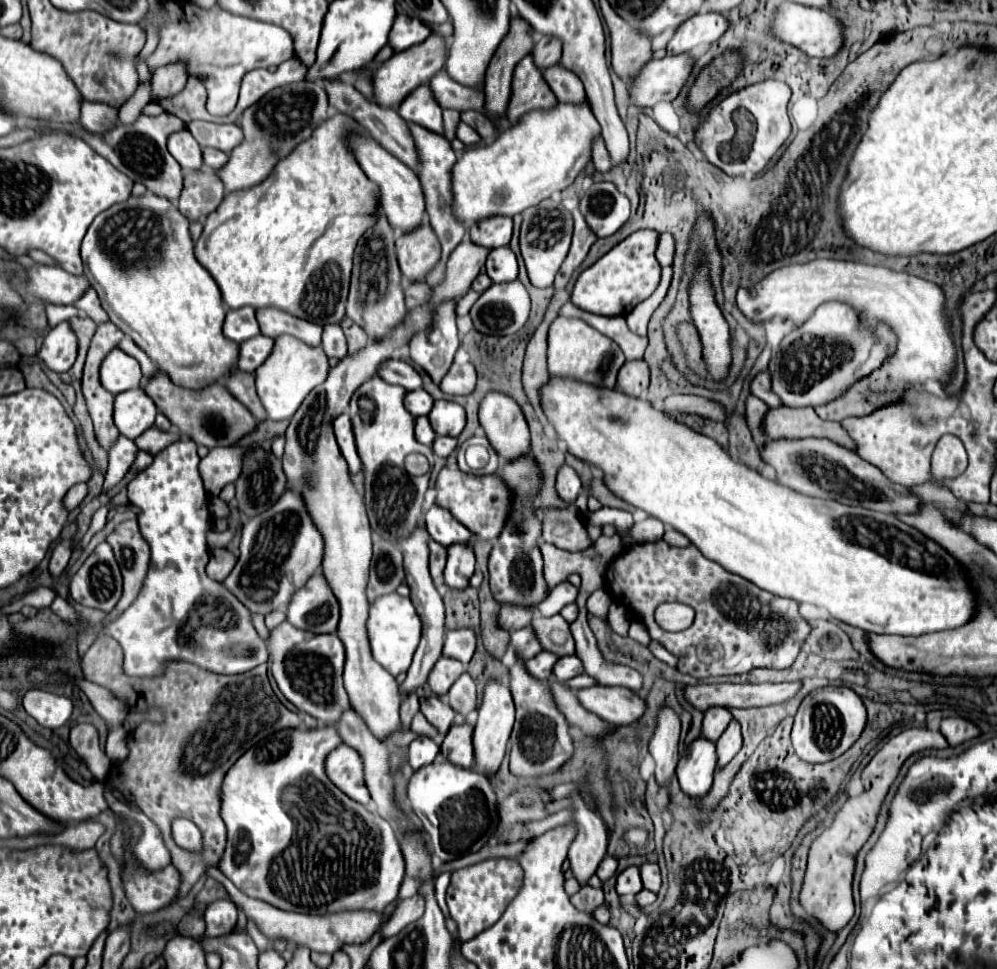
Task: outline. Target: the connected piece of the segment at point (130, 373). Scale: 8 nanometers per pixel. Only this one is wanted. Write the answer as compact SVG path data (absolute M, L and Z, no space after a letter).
M113 349L101 365L101 383L113 395L127 389L137 389L141 385L141 377L143 375L137 359L121 349Z

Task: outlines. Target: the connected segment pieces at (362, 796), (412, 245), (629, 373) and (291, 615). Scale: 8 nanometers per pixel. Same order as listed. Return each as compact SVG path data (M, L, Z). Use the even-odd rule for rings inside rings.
M341 743L325 759L325 773L335 787L361 805L369 805L371 795L363 783L363 761L355 749Z
M423 223L413 233L405 233L397 237L395 251L397 251L401 273L409 283L425 281L427 273L441 259L441 247L429 223Z
M643 361L623 363L619 377L617 377L617 387L631 397L643 397L647 387L649 387L649 367L647 367L647 363L643 363Z
M315 573L303 589L299 589L289 607L287 621L299 629L311 633L335 633L339 623L339 603L331 589L327 589L327 581L323 573Z

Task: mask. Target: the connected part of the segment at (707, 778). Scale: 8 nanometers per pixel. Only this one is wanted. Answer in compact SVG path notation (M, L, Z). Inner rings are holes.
M697 737L677 765L677 779L681 783L681 789L689 797L707 795L713 783L715 765L717 765L715 743L705 737Z

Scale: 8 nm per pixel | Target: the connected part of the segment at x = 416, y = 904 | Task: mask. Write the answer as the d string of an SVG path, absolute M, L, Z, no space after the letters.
M413 895L409 899L403 899L397 905L397 909L395 909L393 917L389 919L389 923L385 923L385 927L381 929L381 935L385 939L391 937L391 935L397 935L409 923L413 923L415 919L421 919L423 911L425 911L425 899L421 895Z

